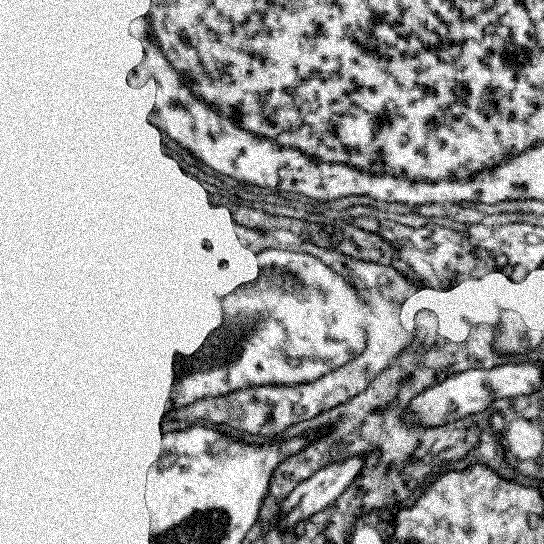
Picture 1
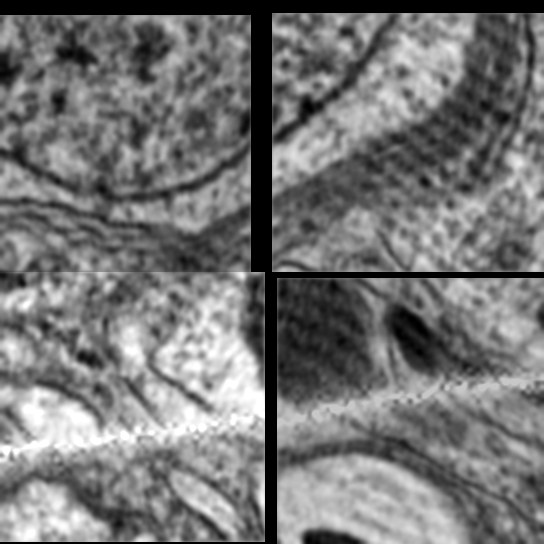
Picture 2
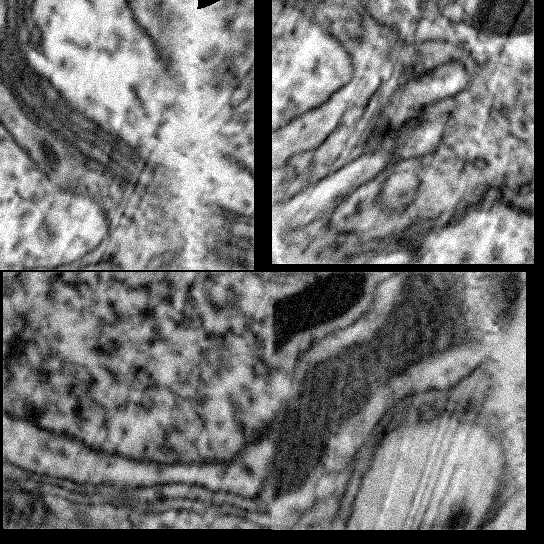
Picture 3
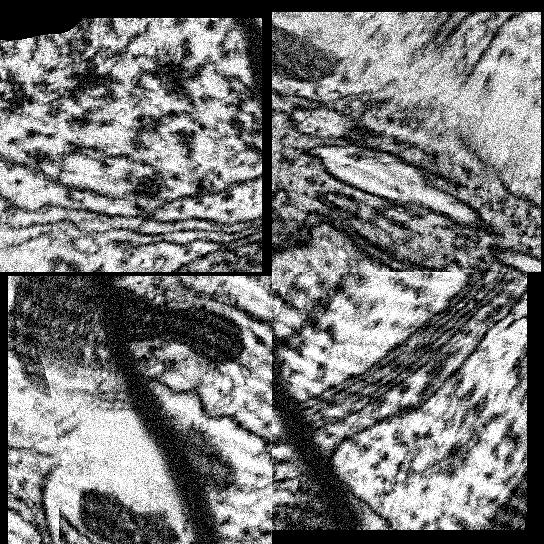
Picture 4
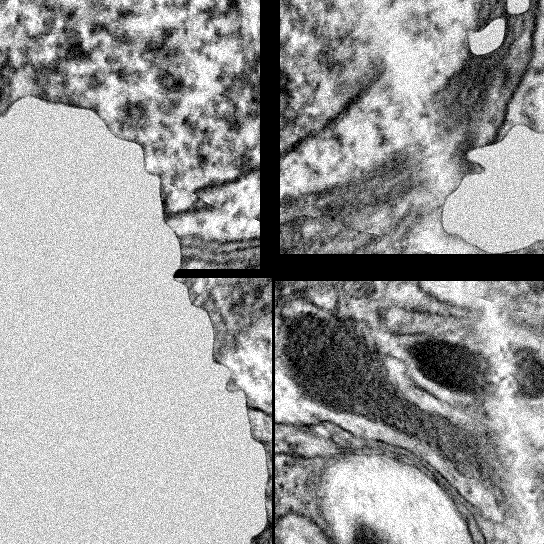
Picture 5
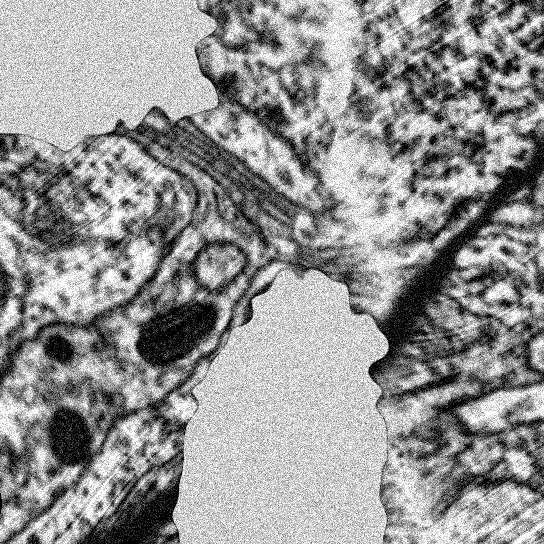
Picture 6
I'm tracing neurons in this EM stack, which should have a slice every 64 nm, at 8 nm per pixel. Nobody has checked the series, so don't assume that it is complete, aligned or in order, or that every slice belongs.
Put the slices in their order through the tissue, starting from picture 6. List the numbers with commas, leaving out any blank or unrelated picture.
6, 1, 2, 4, 5, 3

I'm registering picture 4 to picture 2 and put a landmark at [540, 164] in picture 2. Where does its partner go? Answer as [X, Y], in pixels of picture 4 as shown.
[519, 342]

